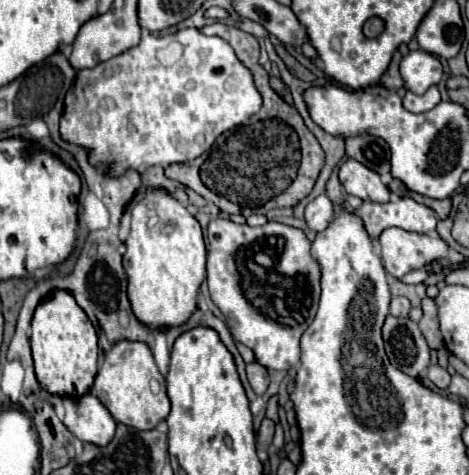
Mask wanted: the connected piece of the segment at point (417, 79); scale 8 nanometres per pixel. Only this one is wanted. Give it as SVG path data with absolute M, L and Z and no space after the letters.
M415 50L403 56L401 60L401 76L405 80L407 90L415 94L423 94L429 86L439 84L443 78L443 66L439 58L435 58L429 52Z

